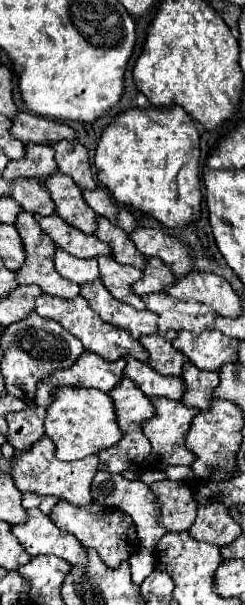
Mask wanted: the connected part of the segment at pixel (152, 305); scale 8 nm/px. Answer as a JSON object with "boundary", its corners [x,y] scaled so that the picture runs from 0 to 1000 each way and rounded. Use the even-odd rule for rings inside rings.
{"boundary":[[[682,486],[665,489],[584,489],[584,499],[600,502],[600,512],[649,519],[649,552],[682,552],[690,545],[739,549],[788,549],[829,552],[845,545],[845,536],[878,529],[878,516],[845,502],[780,502],[747,496],[714,496]]]}

